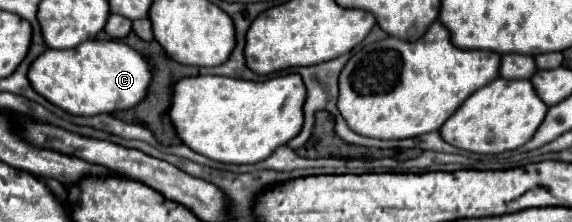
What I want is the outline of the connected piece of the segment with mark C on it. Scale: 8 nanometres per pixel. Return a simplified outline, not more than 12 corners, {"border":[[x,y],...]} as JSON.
{"border":[[117,40],[49,48],[27,76],[75,116],[135,108],[149,62]]}

